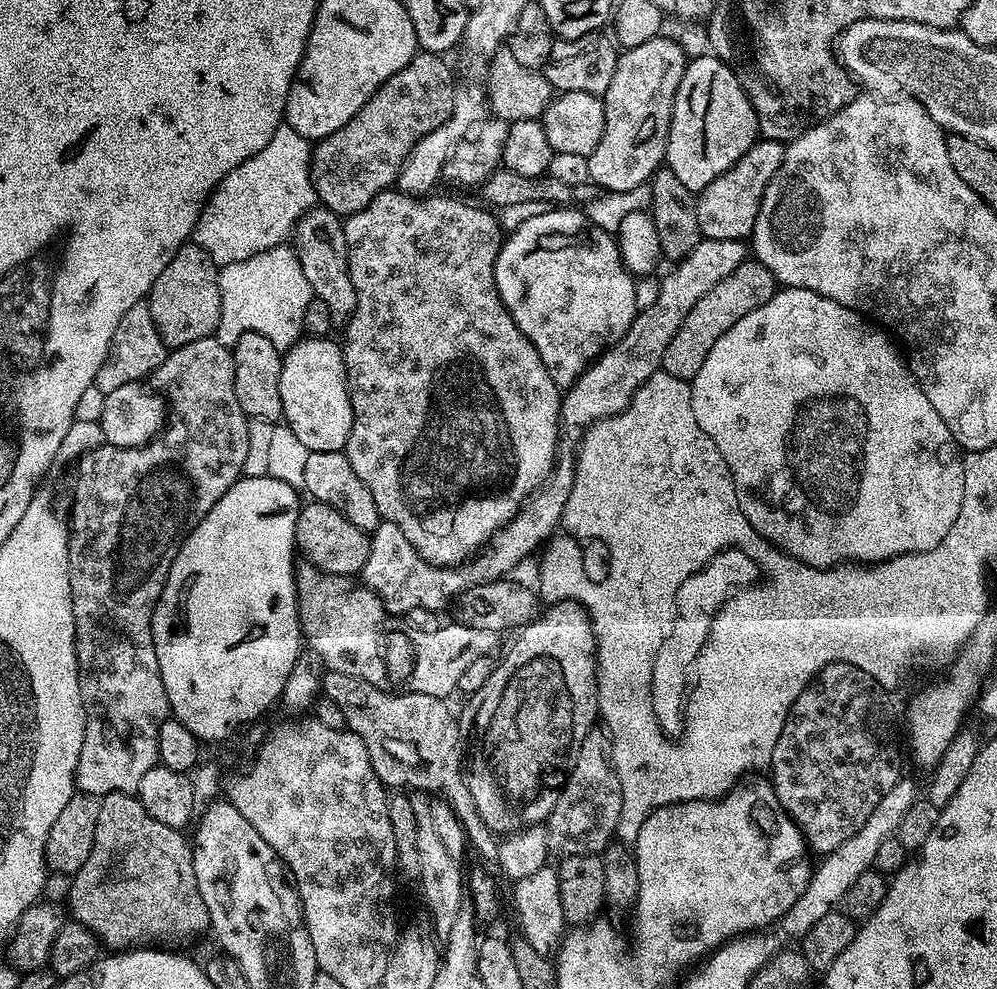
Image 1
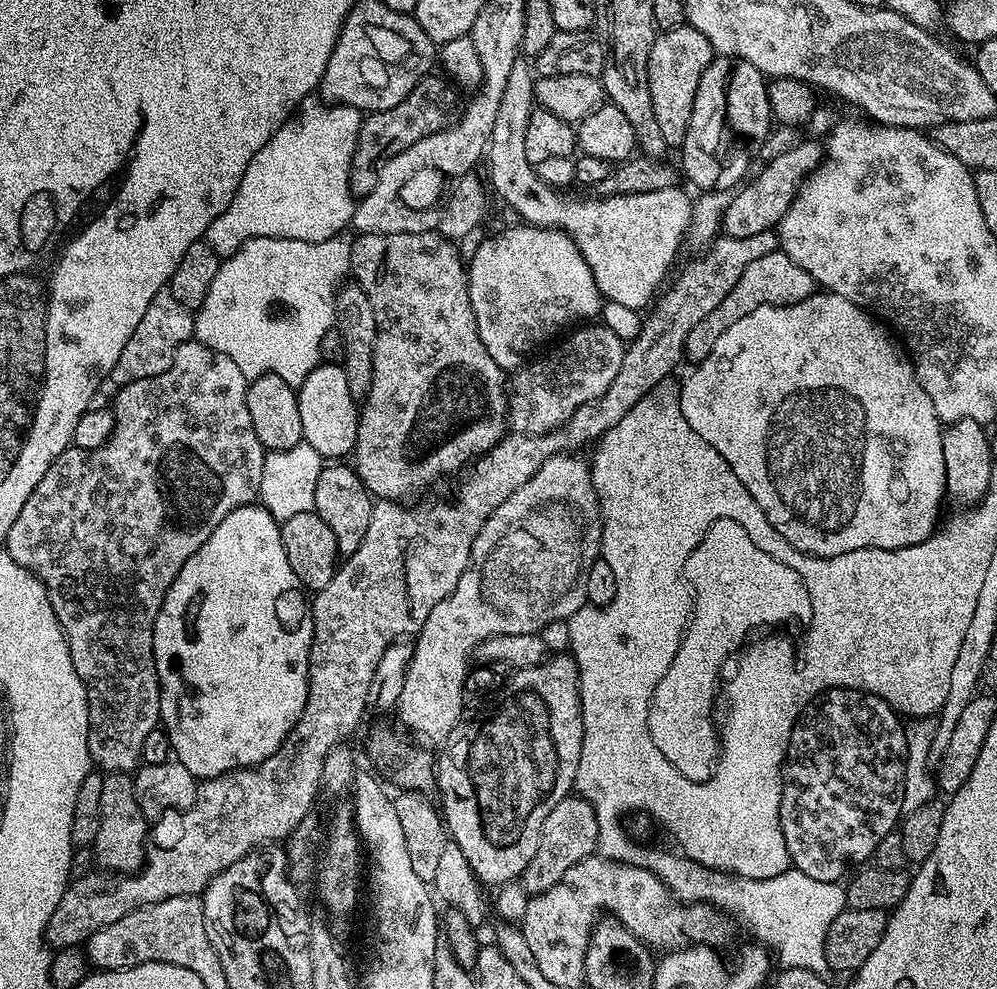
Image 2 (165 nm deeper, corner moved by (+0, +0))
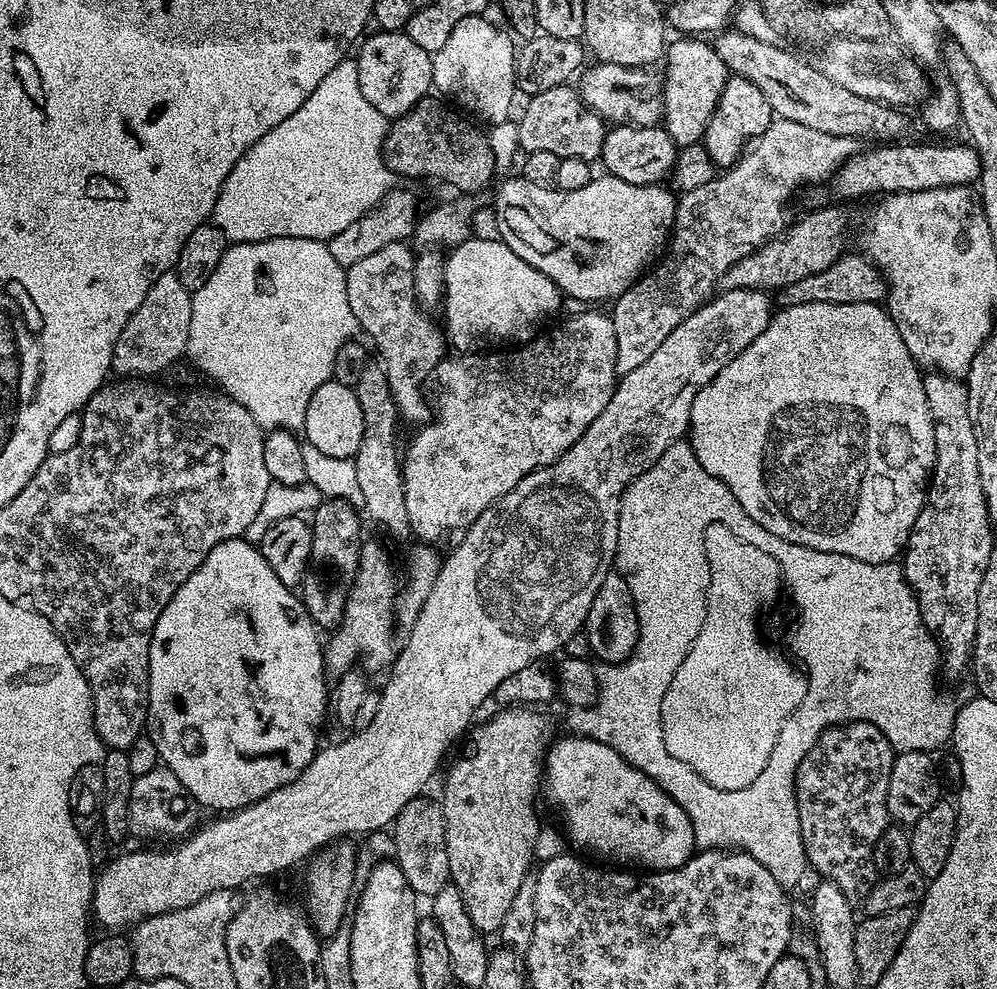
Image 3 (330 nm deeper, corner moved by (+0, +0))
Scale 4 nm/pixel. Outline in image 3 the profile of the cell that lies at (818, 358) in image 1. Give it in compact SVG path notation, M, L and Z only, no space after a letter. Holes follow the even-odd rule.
M810 302L809 304L789 304L781 307L772 321L717 374L698 394L690 410L690 443L702 470L718 478L738 498L742 510L770 534L778 534L786 542L806 546L823 552L846 554L871 564L887 564L895 561L903 553L908 543L914 522L924 505L928 491L928 481L932 463L936 457L934 450L934 422L930 418L930 406L926 406L926 390L922 379L922 369L914 362L898 326L888 317L887 311L879 303L875 304L831 304L830 302Z

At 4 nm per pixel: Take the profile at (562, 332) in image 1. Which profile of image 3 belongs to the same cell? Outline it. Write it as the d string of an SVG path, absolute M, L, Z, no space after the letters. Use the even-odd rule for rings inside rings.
M468 239L447 253L445 262L445 280L442 299L444 310L443 323L446 325L446 340L457 353L467 354L488 350L495 340L501 340L504 346L519 346L536 339L538 333L549 323L555 312L561 311L562 293L546 274L528 265L510 250L510 246L499 240Z

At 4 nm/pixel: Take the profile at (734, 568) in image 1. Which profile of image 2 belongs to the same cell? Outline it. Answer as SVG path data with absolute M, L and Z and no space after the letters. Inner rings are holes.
M718 518L710 530L706 530L702 542L698 542L696 549L686 558L684 578L693 598L692 619L678 646L678 654L674 654L674 662L670 662L670 670L662 674L662 682L658 682L652 691L648 725L650 738L654 738L654 746L666 754L666 762L670 762L678 774L690 778L690 782L702 783L712 778L720 759L721 737L718 735L718 720L712 717L712 707L716 704L716 694L718 698L718 689L722 684L720 671L728 656L735 657L749 643L748 635L759 628L776 630L779 624L788 624L791 620L811 621L813 597L806 590L802 576L762 550L749 538L742 525L730 518Z

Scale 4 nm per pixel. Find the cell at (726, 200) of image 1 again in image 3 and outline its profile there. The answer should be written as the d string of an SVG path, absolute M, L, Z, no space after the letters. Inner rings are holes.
M967 143L903 144L872 146L880 148L872 148L869 152L857 151L852 159L836 169L831 181L833 194L844 200L856 200L859 196L875 197L877 194L893 192L917 192L950 186L962 188L975 185L980 179L980 156Z

